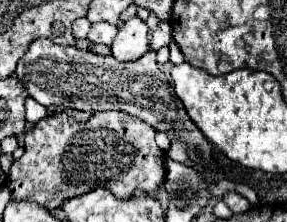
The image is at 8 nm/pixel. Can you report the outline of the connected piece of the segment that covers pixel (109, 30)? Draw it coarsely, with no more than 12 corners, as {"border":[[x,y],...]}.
{"border":[[92,23],[86,39],[110,45],[116,27],[110,23]]}

